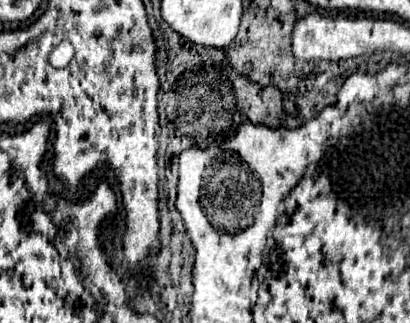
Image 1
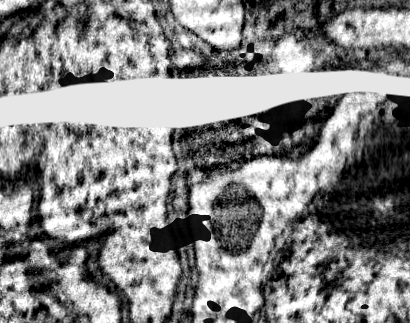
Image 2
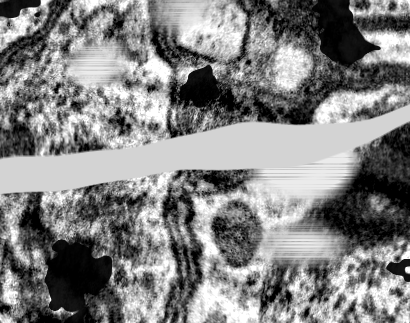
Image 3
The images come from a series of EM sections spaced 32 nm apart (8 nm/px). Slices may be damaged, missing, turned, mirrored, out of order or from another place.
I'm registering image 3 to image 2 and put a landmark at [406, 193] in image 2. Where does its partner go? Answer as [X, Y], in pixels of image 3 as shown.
[403, 183]

